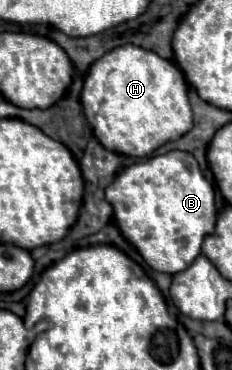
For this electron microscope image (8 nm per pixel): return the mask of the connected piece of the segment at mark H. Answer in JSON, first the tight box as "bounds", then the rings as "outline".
{"bounds":[80,43,192,157],"outline":[[[132,43],[108,51],[90,67],[80,99],[98,141],[122,155],[146,157],[192,127],[184,73],[172,61]]]}

